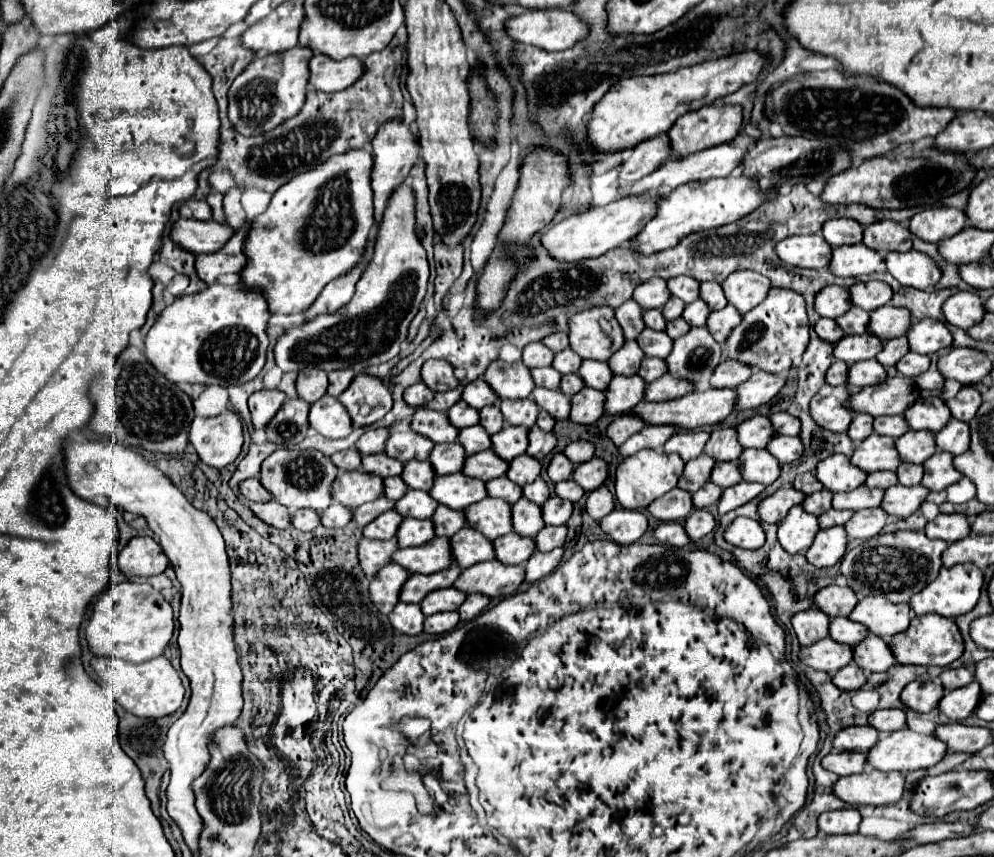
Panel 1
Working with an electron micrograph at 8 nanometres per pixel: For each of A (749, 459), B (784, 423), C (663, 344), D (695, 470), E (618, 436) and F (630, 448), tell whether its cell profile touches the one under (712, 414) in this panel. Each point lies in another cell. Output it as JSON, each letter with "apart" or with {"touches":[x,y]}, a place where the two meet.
{"A":"apart","B":"apart","C":"apart","D":"apart","E":{"touches":[637,417]},"F":{"touches":[662,424]}}

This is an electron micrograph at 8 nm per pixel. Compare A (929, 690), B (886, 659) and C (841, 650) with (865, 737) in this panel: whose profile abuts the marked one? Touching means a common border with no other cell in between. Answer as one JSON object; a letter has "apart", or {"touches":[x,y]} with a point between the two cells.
{"A":"apart","B":"apart","C":"apart"}

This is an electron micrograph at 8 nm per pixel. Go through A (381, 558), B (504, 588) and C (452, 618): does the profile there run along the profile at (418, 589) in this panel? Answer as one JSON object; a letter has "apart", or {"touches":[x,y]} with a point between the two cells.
{"A":"apart","B":{"touches":[457,577]},"C":"apart"}

